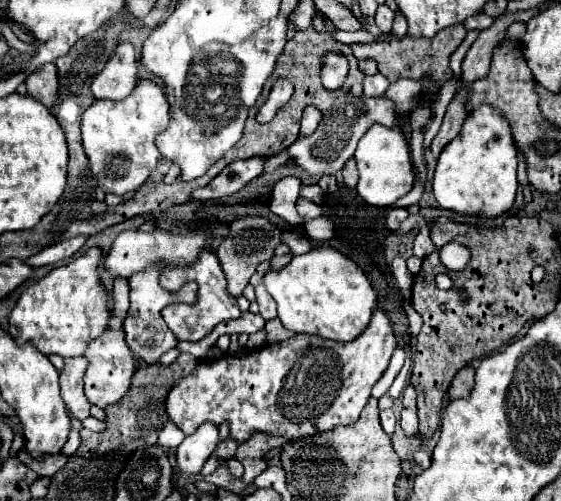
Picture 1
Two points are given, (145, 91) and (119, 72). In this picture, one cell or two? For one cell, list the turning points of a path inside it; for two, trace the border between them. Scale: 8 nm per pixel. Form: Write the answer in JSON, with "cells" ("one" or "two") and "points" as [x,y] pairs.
{"cells":"two","points":[[96,100],[110,99],[113,101],[122,101],[123,99],[125,99],[125,97],[128,97],[131,94],[131,91],[135,89],[139,80]]}

